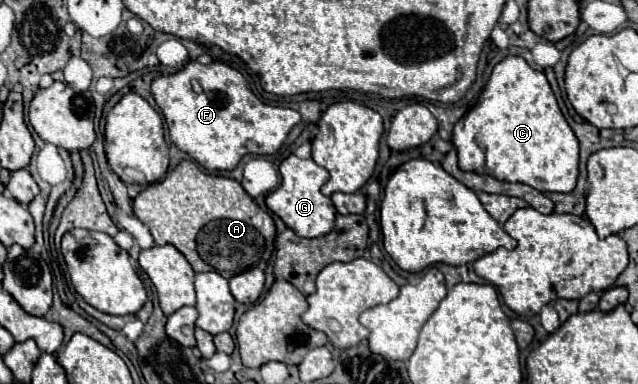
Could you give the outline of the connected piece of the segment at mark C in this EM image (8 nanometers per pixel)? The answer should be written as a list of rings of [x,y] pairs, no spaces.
[[[509,55],[495,65],[479,103],[461,121],[457,121],[453,143],[457,147],[459,167],[463,171],[489,173],[495,179],[525,183],[543,193],[571,193],[577,185],[579,141],[561,113],[545,73],[531,69],[523,57]]]

